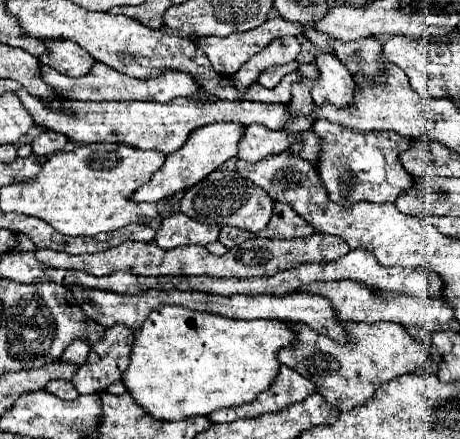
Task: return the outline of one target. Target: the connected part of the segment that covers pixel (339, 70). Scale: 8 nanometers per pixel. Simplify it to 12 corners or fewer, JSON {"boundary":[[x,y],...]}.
{"boundary":[[333,57],[315,61],[321,77],[311,91],[319,99],[355,99],[355,81]]}

